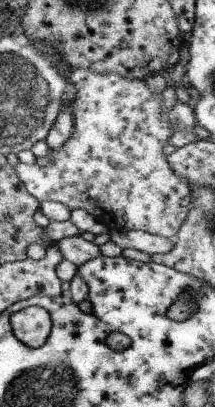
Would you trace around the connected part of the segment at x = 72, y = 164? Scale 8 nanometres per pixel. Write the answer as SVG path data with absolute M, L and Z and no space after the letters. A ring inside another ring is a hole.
M78 68L71 72L70 80L74 83L76 88L76 95L74 103L72 104L72 113L74 114L74 125L69 138L66 138L64 145L52 149L49 156L50 162L47 166L39 166L35 161L33 164L20 162L16 164L16 171L19 178L23 181L25 188L35 197L39 202L41 201L57 201L62 202L70 209L85 209L90 215L93 215L99 222L102 222L109 230L123 229L124 231L145 231L170 239L176 239L180 226L183 224L187 213L189 212L192 203L192 190L188 180L177 174L172 166L169 164L168 158L163 153L163 148L168 144L169 139L175 133L174 128L169 120L169 113L163 110L162 92L151 92L146 79L130 79L125 78L122 74L111 72L104 72L99 74L89 69Z

